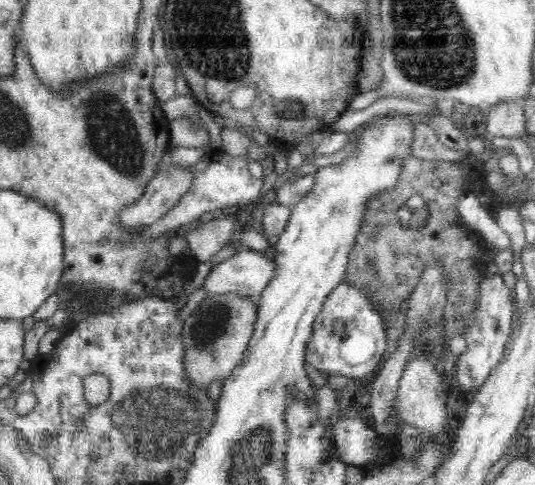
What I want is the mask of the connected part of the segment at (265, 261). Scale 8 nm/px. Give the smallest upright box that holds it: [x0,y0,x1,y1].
[202,248,274,297]

